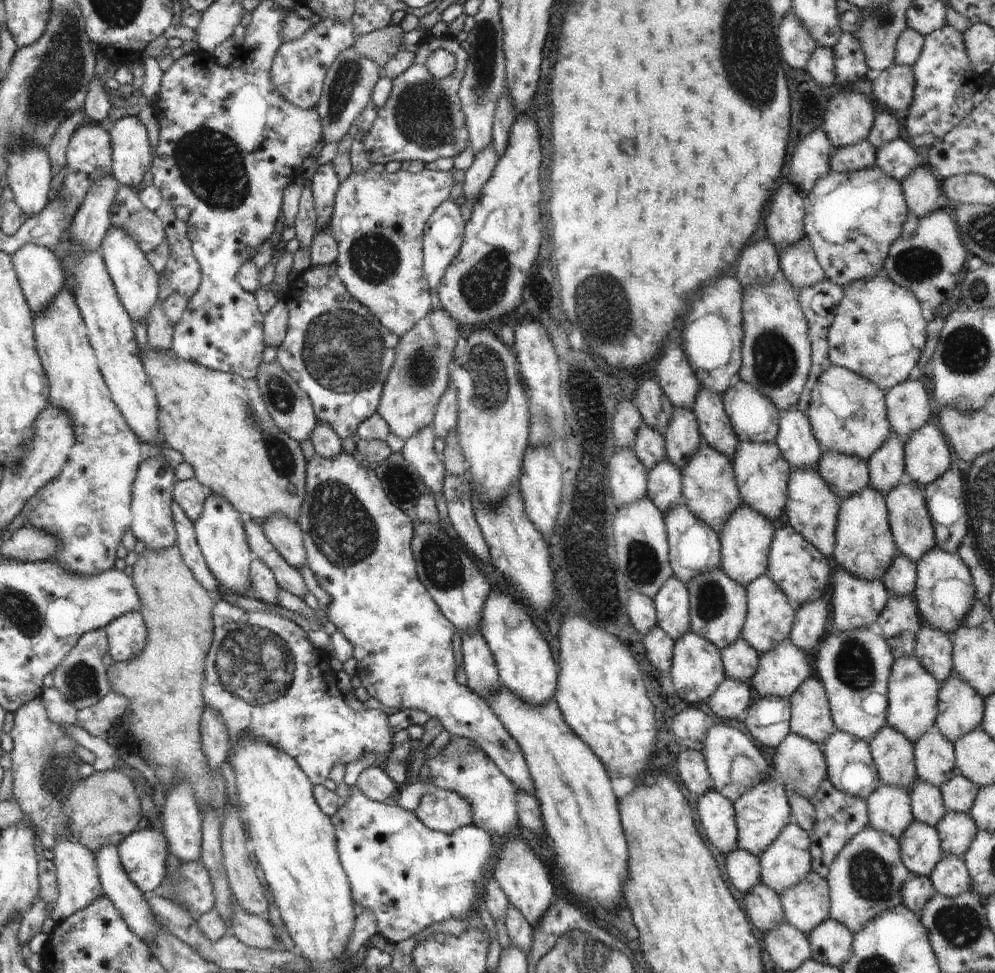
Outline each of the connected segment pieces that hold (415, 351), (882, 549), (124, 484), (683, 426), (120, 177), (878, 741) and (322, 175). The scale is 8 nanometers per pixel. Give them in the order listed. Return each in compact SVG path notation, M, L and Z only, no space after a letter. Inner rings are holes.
M434 307L423 319L420 319L408 332L401 336L399 346L396 349L395 362L387 374L377 408L377 412L388 423L390 433L405 441L413 434L425 429L426 426L433 424L436 406L438 406L438 401L444 394L449 382L448 363L461 344L460 332L460 325L444 309Z
M872 487L852 495L846 500L838 499L836 542L831 561L864 580L882 580L898 554L889 525L885 498Z
M62 287L61 291L57 292L56 296L53 296L50 304L47 304L47 307L44 307L43 311L40 311L33 316L33 333L36 341L37 353L49 380L49 402L50 405L56 405L57 407L63 408L66 412L69 412L69 415L72 417L73 423L75 424L75 445L73 446L71 454L69 455L67 463L64 465L61 473L54 480L47 482L41 489L37 490L34 497L37 496L38 498L36 498L32 512L30 512L30 515L25 519L23 526L30 527L34 525L36 531L42 529L43 531L54 535L61 542L61 548L57 549L55 556L52 558L53 561L60 563L69 571L86 576L96 576L101 572L106 572L107 570L115 567L114 563L117 558L116 552L118 552L118 546L120 546L120 542L126 530L130 529L133 519L131 513L132 487L137 475L139 464L142 462L144 457L140 453L140 446L142 446L142 444L140 444L137 434L131 429L131 426L127 423L124 416L122 416L120 409L116 406L116 403L110 396L110 389L105 383L104 377L98 368L97 358L94 349L90 346L87 332L88 329L82 320L82 315L80 314L74 295L66 287Z
M682 407L673 408L671 421L664 430L667 460L681 471L704 442L695 414Z
M125 116L113 123L109 134L112 141L111 174L115 176L120 185L132 188L136 184L140 184L142 176L148 170L148 166L151 165L153 159L152 146L148 139L146 127L138 116Z
M885 726L868 744L881 784L911 791L918 778L913 742Z
M324 163L316 168L316 173L310 180L317 214L316 231L328 228L335 205L336 193L340 185L332 163Z

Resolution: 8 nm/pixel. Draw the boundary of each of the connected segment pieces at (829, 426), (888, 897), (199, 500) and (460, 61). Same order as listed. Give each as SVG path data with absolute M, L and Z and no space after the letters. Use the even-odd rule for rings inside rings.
M832 364L816 381L806 415L823 450L854 455L866 462L892 434L885 392L863 376Z
M871 826L853 836L835 855L826 878L830 891L830 917L855 935L884 911L902 904L904 883L914 875L904 866L901 857L898 840Z
M196 478L183 481L177 480L173 488L174 501L192 522L199 519L207 495L207 489Z
M427 33L415 52L414 64L392 79L388 100L377 110L373 126L362 142L371 164L385 165L392 160L420 160L428 164L442 157L454 159L469 145L469 130L458 96L468 57L457 38L435 37ZM438 49L450 52L456 59L454 72L441 79L428 74L426 66L428 57Z

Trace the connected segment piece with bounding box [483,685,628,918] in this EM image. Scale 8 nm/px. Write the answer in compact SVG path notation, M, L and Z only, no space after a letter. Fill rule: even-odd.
M500 685L484 698L485 703L506 727L510 736L518 743L533 782L535 797L539 800L543 826L546 834L554 842L556 864L564 874L566 886L576 896L582 898L580 906L586 903L594 908L594 914L609 917L610 911L626 907L623 898L623 882L628 868L628 846L622 832L619 801L614 795L610 777L596 753L568 726L555 699L547 703L533 705L522 700L506 685Z

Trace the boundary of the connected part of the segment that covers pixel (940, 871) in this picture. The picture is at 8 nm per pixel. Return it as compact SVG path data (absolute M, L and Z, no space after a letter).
M954 855L943 856L929 874L929 879L938 894L951 899L971 888L966 863Z

